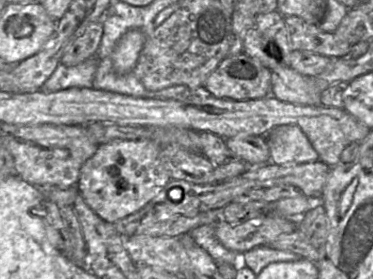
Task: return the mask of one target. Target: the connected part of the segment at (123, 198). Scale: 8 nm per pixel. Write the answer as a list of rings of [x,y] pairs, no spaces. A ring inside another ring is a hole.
[[[116,139],[98,145],[94,155],[82,165],[76,184],[86,205],[107,223],[141,210],[171,179],[161,164],[160,149],[154,141],[146,139]]]

